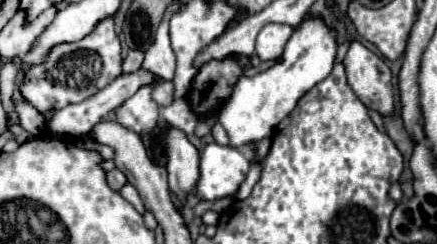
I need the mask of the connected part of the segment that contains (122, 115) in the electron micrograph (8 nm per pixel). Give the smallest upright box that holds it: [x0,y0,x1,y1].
[115,83,159,133]

